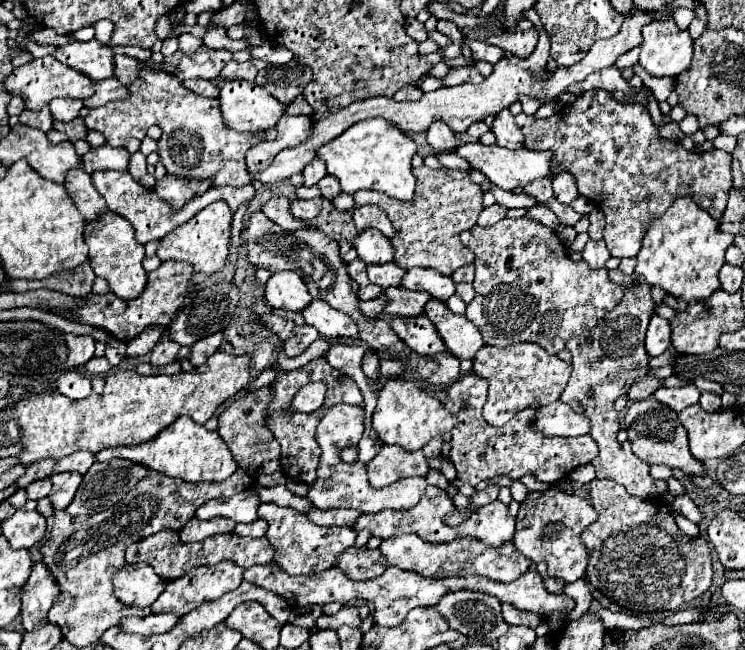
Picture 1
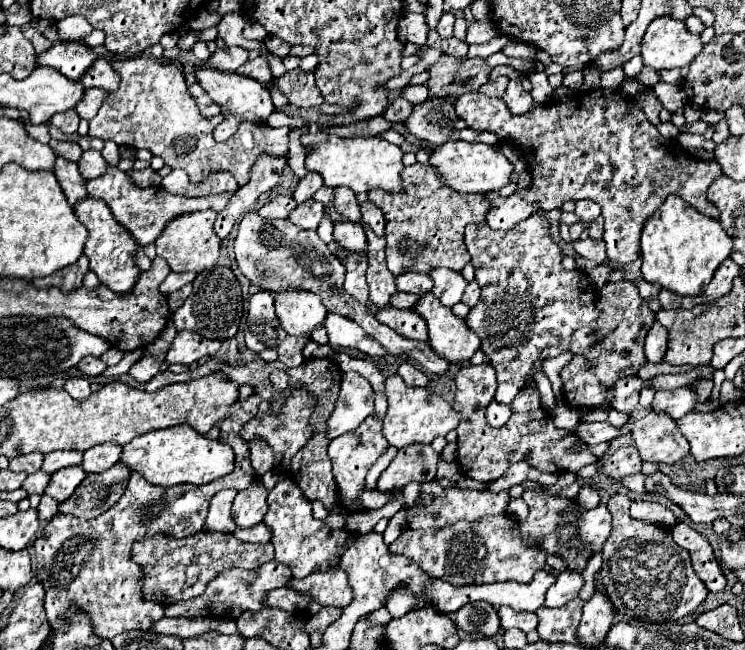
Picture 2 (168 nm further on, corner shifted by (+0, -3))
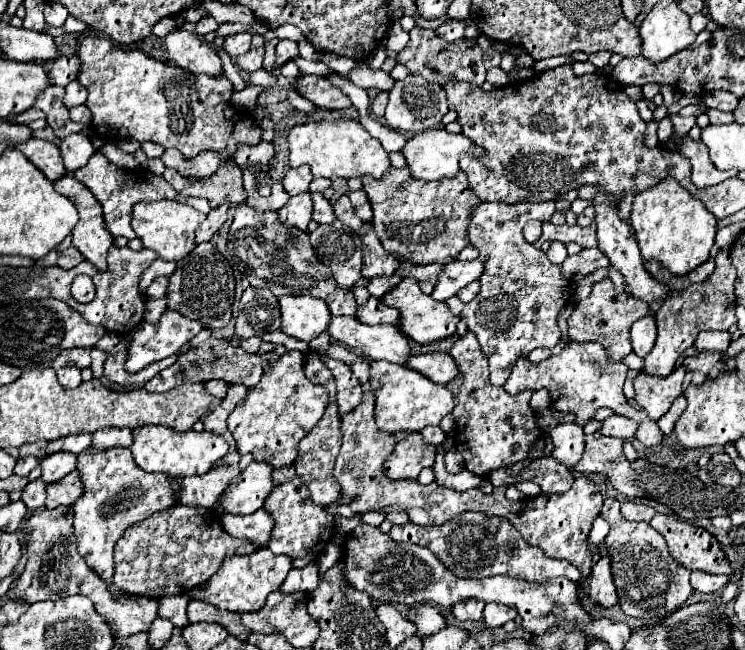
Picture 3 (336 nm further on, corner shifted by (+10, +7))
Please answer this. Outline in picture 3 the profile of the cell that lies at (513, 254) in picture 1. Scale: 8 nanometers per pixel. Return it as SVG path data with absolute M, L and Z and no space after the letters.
M481 202L469 216L469 244L479 250L485 270L479 278L479 294L465 304L459 314L467 330L473 332L489 360L491 384L503 386L521 356L535 348L553 348L561 342L557 324L559 310L569 302L573 282L561 272L561 264L549 262L547 254L523 238L523 226L529 220L551 222L555 214L553 202L541 204L489 204Z

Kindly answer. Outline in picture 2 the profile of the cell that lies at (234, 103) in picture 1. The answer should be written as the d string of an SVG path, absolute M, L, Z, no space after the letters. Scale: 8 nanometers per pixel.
M195 66L195 76L197 76L197 82L203 86L203 90L223 108L225 118L213 132L217 142L225 142L229 136L233 136L241 122L265 122L267 116L275 110L267 86L263 86L261 82L255 82L253 78L241 76L237 72L223 74L221 70L211 70L205 66Z

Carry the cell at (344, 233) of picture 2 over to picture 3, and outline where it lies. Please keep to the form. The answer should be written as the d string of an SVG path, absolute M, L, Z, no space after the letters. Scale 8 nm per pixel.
M321 192L311 194L311 198L313 198L313 220L319 224L333 224L337 220L337 216L335 216L329 200L325 200Z

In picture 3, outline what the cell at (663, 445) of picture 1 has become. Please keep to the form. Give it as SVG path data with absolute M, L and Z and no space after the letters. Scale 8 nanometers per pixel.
M569 342L561 354L557 356L549 356L547 360L543 360L539 366L527 362L525 358L521 358L517 362L517 366L513 368L509 382L503 386L509 392L521 392L525 388L531 390L539 390L539 388L547 388L551 394L551 404L555 410L561 412L573 412L577 414L577 424L585 426L587 420L591 418L591 410L597 410L601 406L609 406L611 410L615 410L617 414L631 418L633 422L637 422L637 440L643 446L657 446L663 440L663 432L657 426L655 420L651 420L647 416L645 410L633 406L627 402L625 394L623 394L623 385L629 368L623 362L609 362L609 358L605 356L605 348L601 348L601 344L591 344L591 342Z

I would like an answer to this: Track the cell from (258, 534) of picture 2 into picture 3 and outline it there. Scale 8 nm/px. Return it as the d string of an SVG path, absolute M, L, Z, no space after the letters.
M257 510L247 516L223 514L221 524L231 536L253 540L257 546L267 546L273 528L273 518L265 510Z

